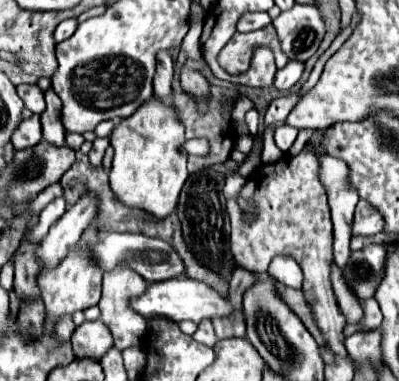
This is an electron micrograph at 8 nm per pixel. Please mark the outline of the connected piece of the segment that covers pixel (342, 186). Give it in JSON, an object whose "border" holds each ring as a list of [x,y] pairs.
{"border":[[[319,154],[319,180],[327,190],[327,200],[333,218],[333,256],[335,264],[343,268],[351,256],[349,240],[351,240],[351,218],[355,206],[359,202],[359,194],[355,192],[349,180],[349,166],[331,154]]]}

